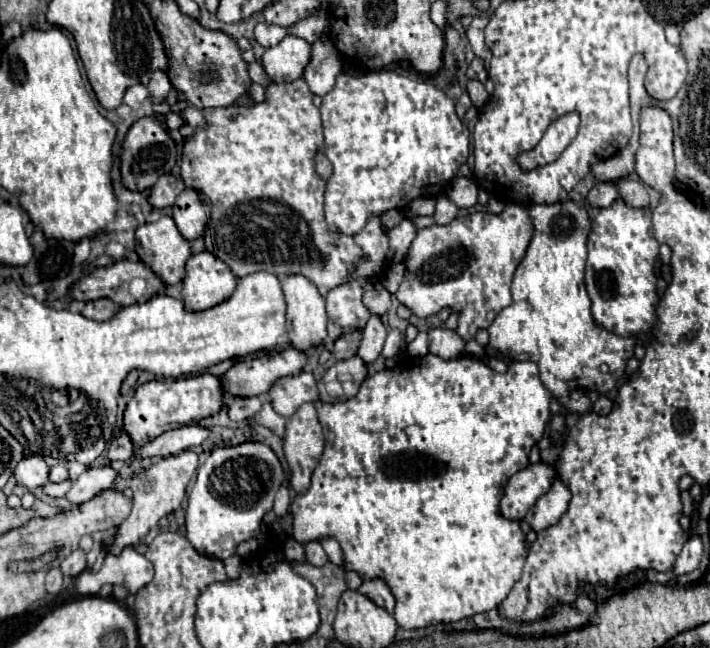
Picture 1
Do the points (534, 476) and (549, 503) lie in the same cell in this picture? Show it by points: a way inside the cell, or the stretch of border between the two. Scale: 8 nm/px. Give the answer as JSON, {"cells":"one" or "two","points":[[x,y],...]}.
{"cells":"two","points":[[524,520],[526,514],[538,501],[538,498],[548,493],[554,478],[557,477]]}

